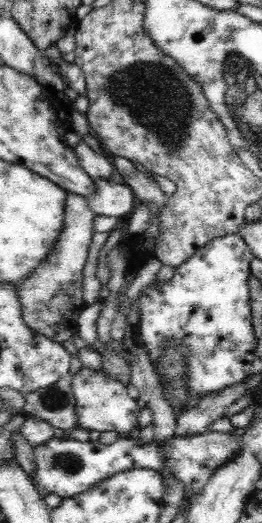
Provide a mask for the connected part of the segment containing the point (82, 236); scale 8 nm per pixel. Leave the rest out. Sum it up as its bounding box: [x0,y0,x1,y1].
[16,192,94,344]

